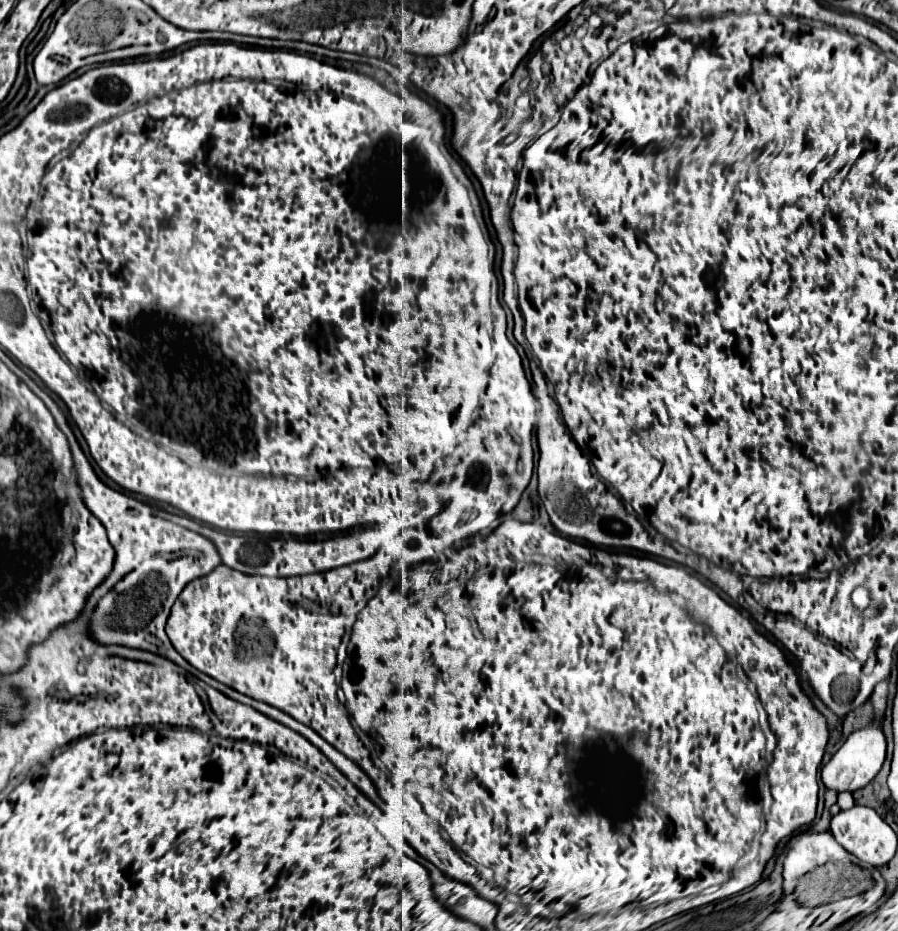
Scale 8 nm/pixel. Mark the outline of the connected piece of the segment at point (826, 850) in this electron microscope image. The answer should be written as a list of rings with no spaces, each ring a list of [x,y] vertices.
[[[811,832],[791,838],[791,850],[785,856],[783,878],[803,878],[825,862],[855,860],[831,832]]]

